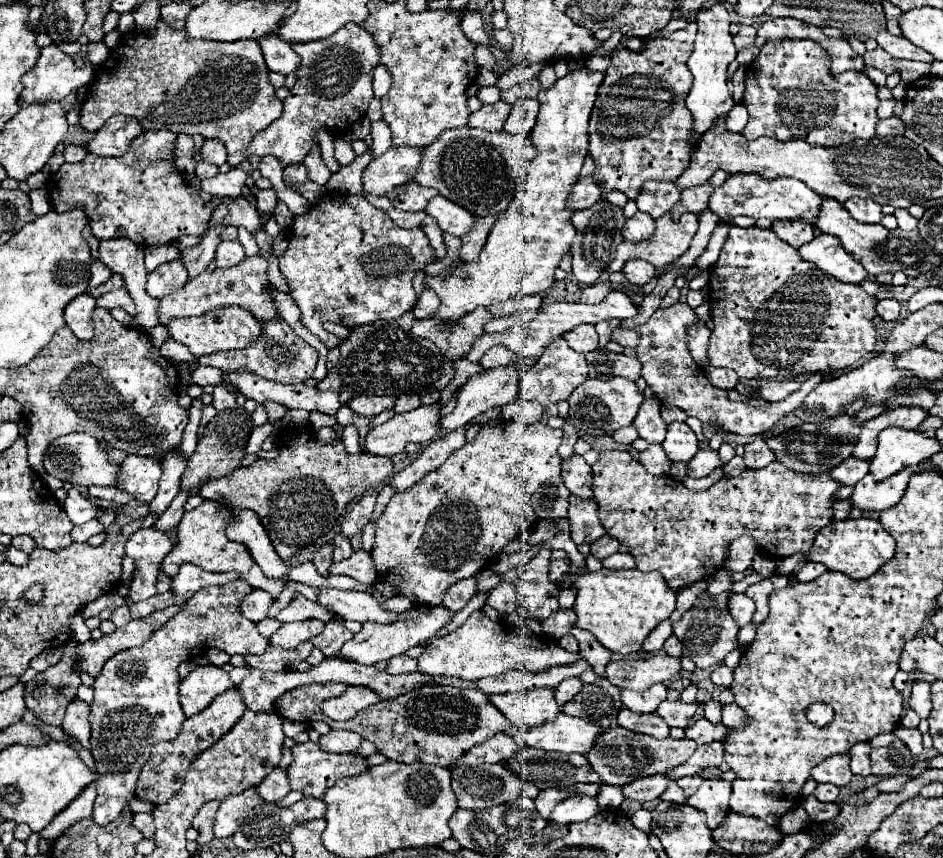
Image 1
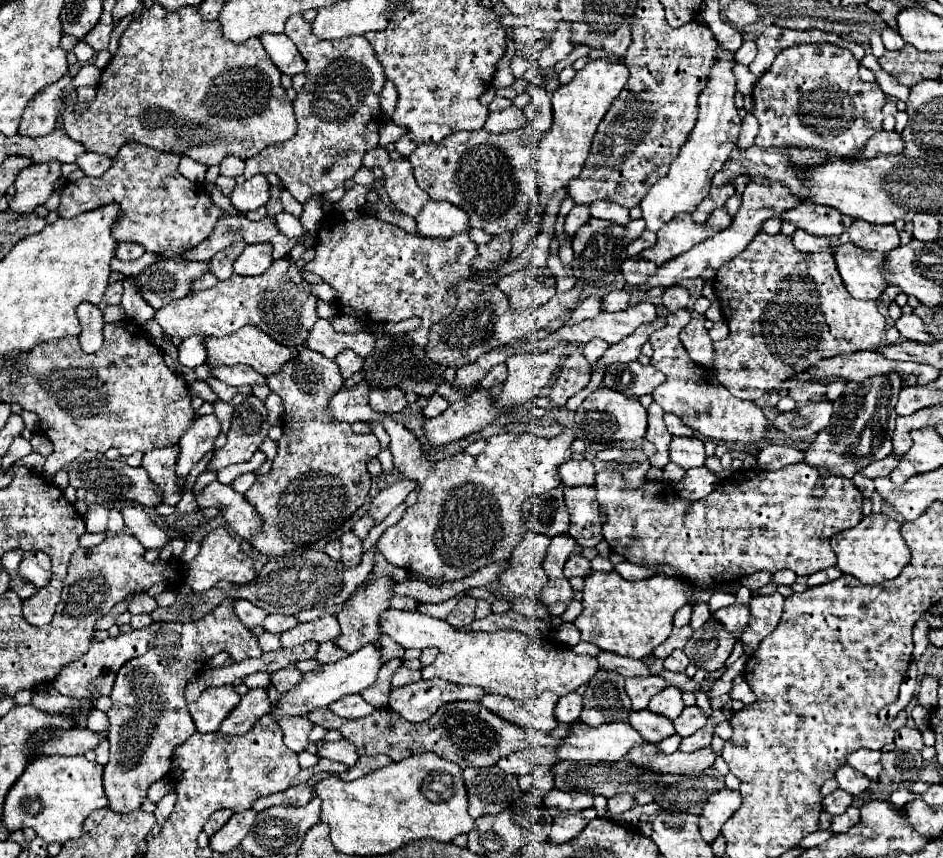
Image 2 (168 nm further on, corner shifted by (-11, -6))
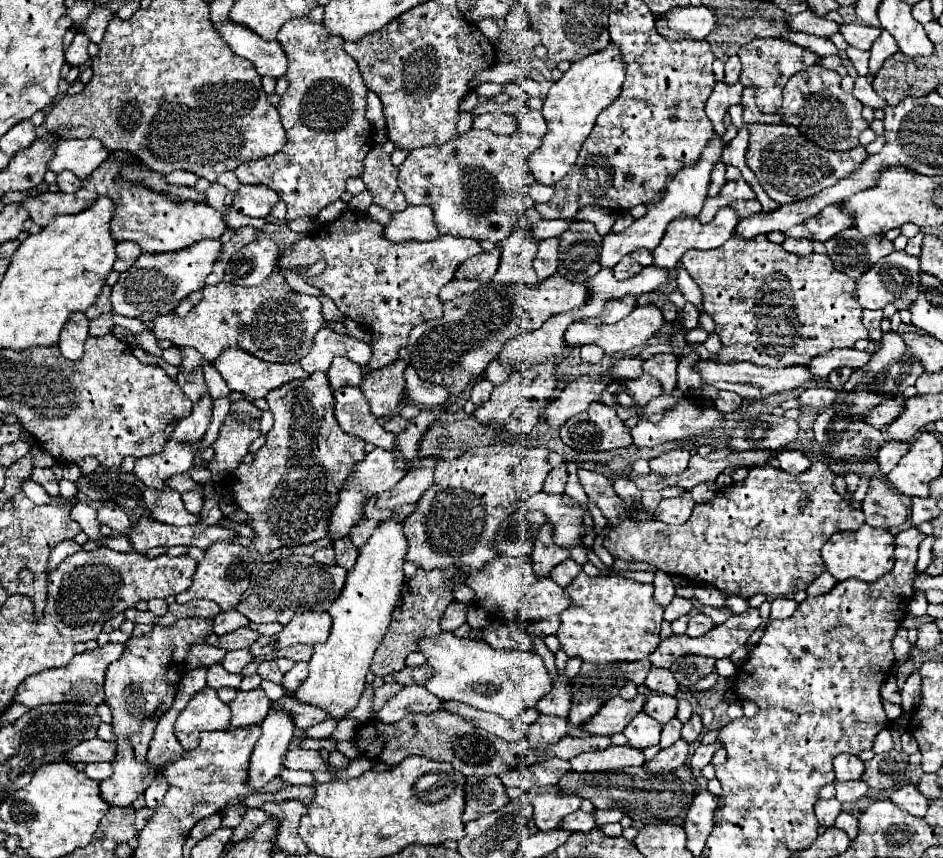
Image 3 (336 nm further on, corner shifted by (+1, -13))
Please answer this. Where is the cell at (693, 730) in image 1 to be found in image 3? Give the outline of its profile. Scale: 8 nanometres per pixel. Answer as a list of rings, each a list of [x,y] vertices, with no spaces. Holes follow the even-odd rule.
[[[677,740],[673,746],[663,748],[653,760],[647,760],[645,768],[651,774],[661,774],[661,772],[667,774],[667,772],[673,772],[679,766],[683,766],[687,756],[689,756],[689,744],[685,740]]]

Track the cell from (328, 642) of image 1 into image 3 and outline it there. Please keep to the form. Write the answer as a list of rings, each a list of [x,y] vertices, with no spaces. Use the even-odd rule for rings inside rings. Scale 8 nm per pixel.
[[[297,662],[297,664],[283,676],[283,688],[289,690],[289,692],[295,692],[305,678],[307,678],[307,662]]]

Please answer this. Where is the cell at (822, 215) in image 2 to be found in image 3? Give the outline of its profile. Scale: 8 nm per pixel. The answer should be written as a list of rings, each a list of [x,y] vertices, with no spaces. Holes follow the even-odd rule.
[[[827,206],[821,214],[817,214],[817,218],[807,220],[803,226],[815,234],[815,240],[827,242],[829,238],[833,238],[841,230],[851,228],[853,218],[849,218],[849,214],[845,214],[841,210],[841,206]]]

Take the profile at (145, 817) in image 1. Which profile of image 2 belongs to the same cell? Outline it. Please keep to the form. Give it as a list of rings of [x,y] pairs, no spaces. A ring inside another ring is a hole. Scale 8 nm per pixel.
[[[175,793],[167,794],[165,799],[161,799],[156,805],[156,810],[154,815],[156,816],[158,824],[164,823],[171,813],[171,809],[173,809],[176,803],[176,795]],[[167,799],[167,801],[165,801]]]

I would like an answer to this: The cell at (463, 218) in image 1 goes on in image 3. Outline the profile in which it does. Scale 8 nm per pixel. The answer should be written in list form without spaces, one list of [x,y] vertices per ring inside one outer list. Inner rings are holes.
[[[407,206],[405,210],[391,216],[391,222],[385,226],[385,238],[393,242],[405,242],[405,240],[431,240],[437,238],[439,230],[433,222],[433,210],[429,206]]]

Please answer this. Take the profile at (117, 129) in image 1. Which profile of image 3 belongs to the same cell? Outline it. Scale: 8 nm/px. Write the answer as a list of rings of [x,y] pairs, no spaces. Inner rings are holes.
[[[59,172],[57,186],[59,186],[59,192],[77,192],[81,188],[81,180],[75,178],[71,172]]]

